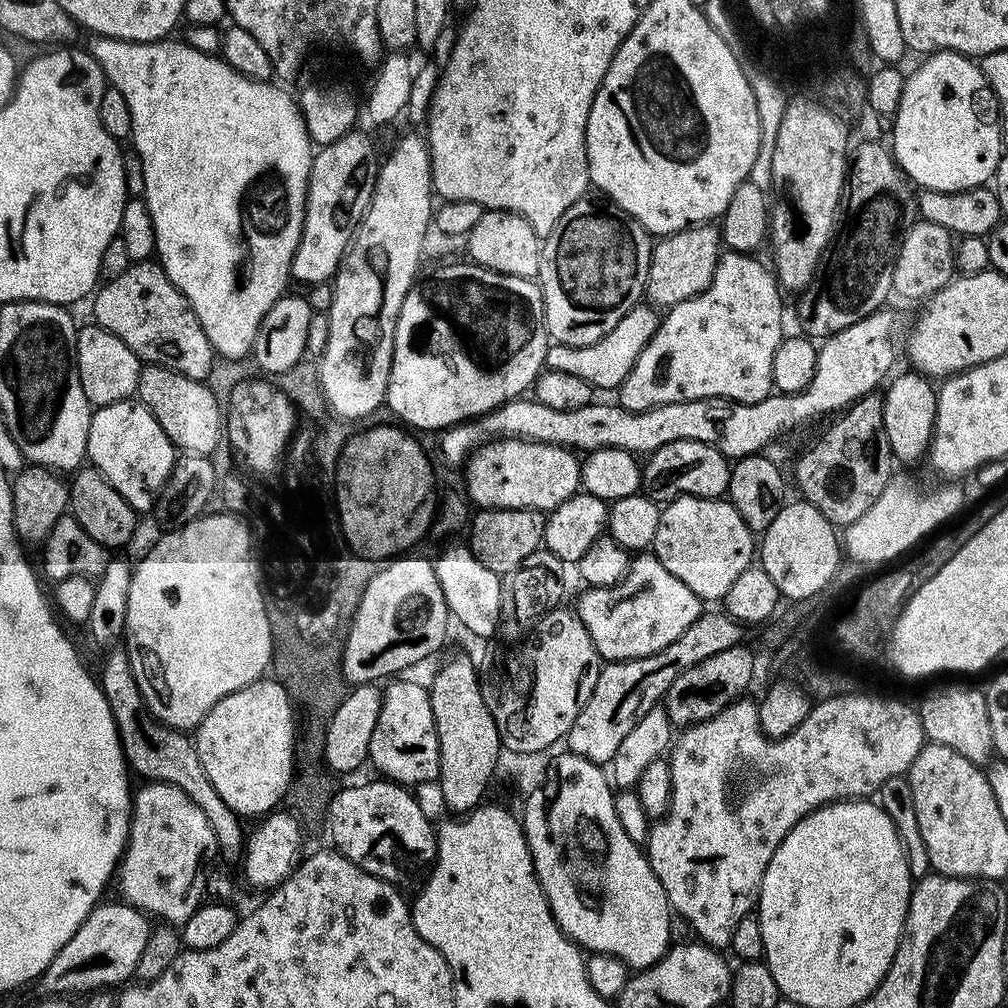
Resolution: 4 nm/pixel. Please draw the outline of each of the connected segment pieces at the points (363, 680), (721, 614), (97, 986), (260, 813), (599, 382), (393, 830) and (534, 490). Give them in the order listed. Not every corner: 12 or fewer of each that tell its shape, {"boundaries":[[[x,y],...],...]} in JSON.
{"boundaries":[[[433,561],[370,578],[342,671],[380,682],[434,655],[450,613]],[[723,610],[670,646],[605,663],[567,734],[601,766],[690,666],[744,644]],[[97,904],[38,981],[80,998],[135,977],[154,924]],[[256,680],[194,732],[206,778],[241,818],[294,777],[290,692]],[[637,304],[593,345],[549,343],[545,365],[619,389],[660,325]],[[341,787],[335,851],[389,882],[436,858],[436,832],[407,787]],[[492,438],[466,460],[481,509],[554,511],[581,491],[577,453]]]}

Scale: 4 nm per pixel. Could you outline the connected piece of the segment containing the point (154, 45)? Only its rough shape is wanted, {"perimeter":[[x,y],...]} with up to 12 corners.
{"perimeter":[[180,40],[100,60],[158,263],[243,361],[285,295],[297,101]]}

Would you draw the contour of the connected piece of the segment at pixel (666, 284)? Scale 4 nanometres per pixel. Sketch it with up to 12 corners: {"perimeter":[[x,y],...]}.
{"perimeter":[[694,224],[652,246],[647,299],[673,306],[712,285],[720,229]]}

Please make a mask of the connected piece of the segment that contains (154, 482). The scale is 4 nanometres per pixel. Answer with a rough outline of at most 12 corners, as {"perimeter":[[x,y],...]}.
{"perimeter":[[148,407],[93,411],[87,459],[148,514],[178,452]]}

